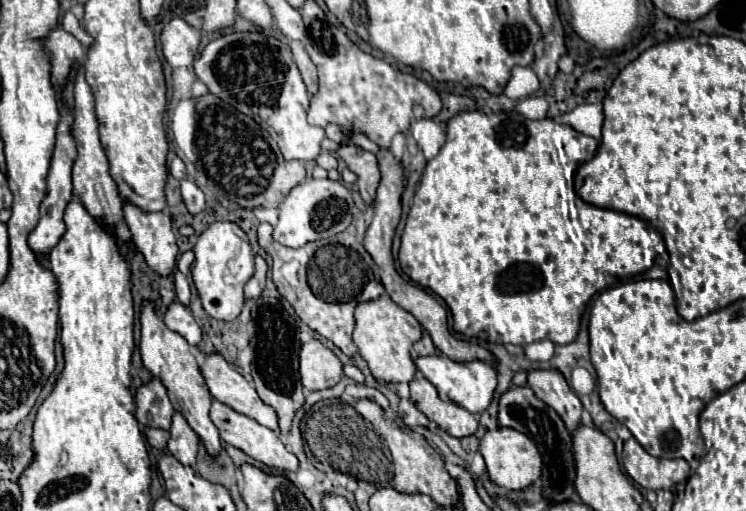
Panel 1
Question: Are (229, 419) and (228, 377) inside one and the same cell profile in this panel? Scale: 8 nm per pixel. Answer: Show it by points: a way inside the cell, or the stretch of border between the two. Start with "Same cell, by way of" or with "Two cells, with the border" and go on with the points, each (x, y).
Two cells, with the border (212, 399), (222, 402), (225, 406), (230, 406), (233, 410), (247, 415), (249, 418), (259, 422), (259, 424), (277, 432)

